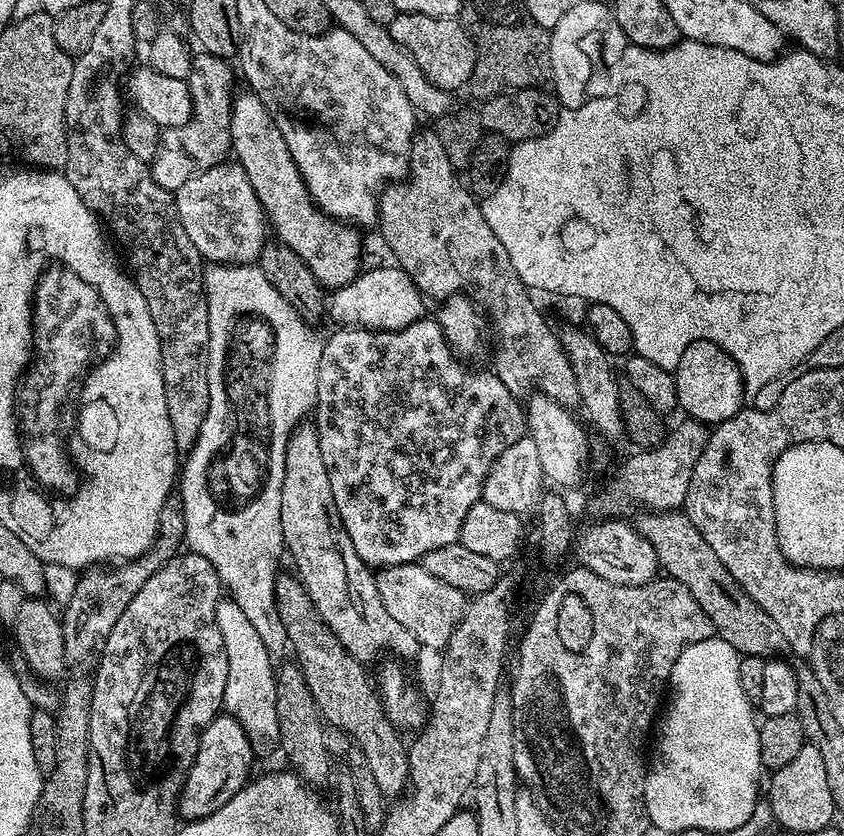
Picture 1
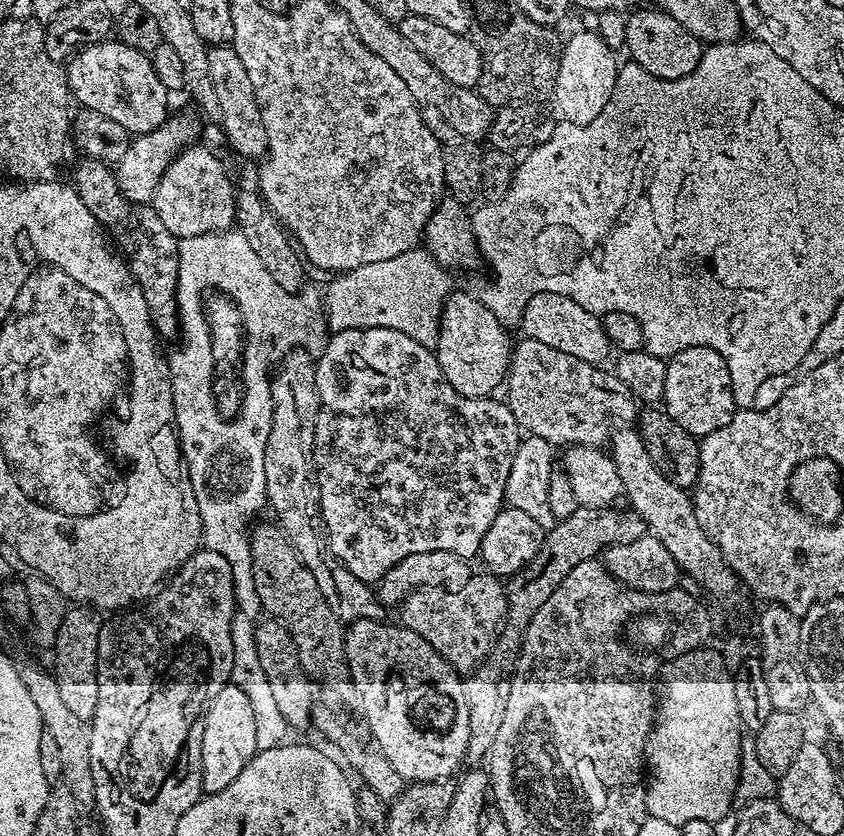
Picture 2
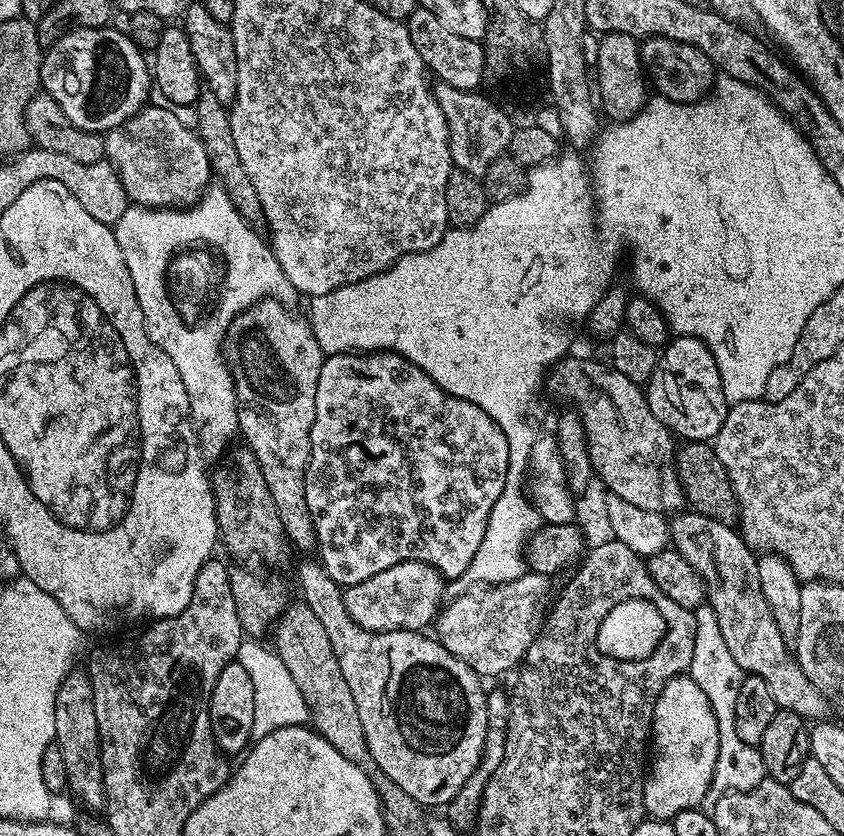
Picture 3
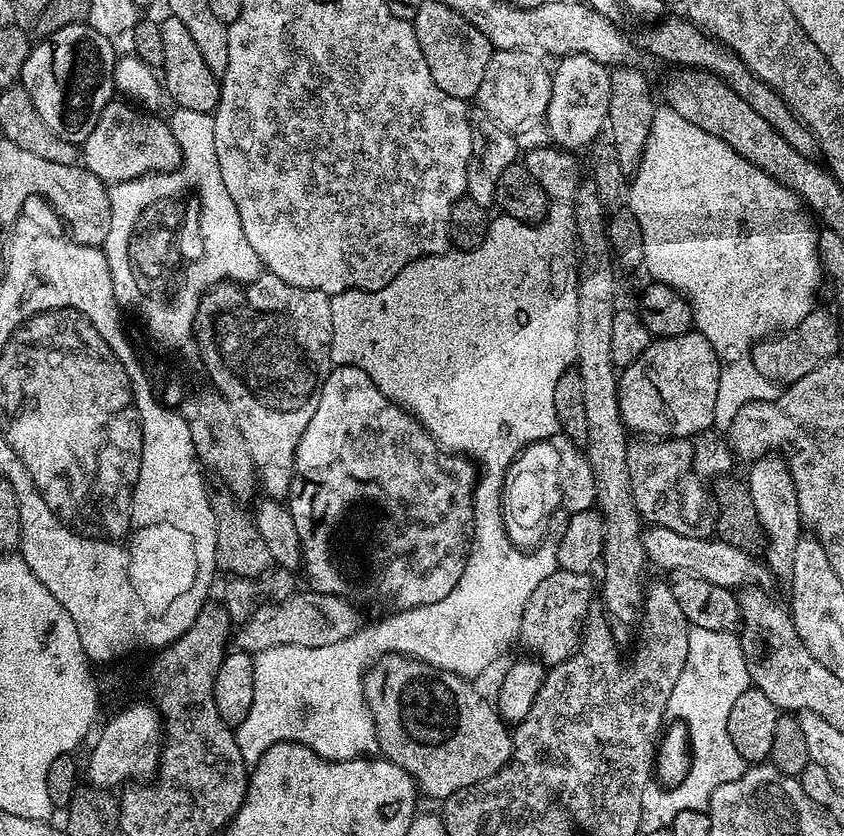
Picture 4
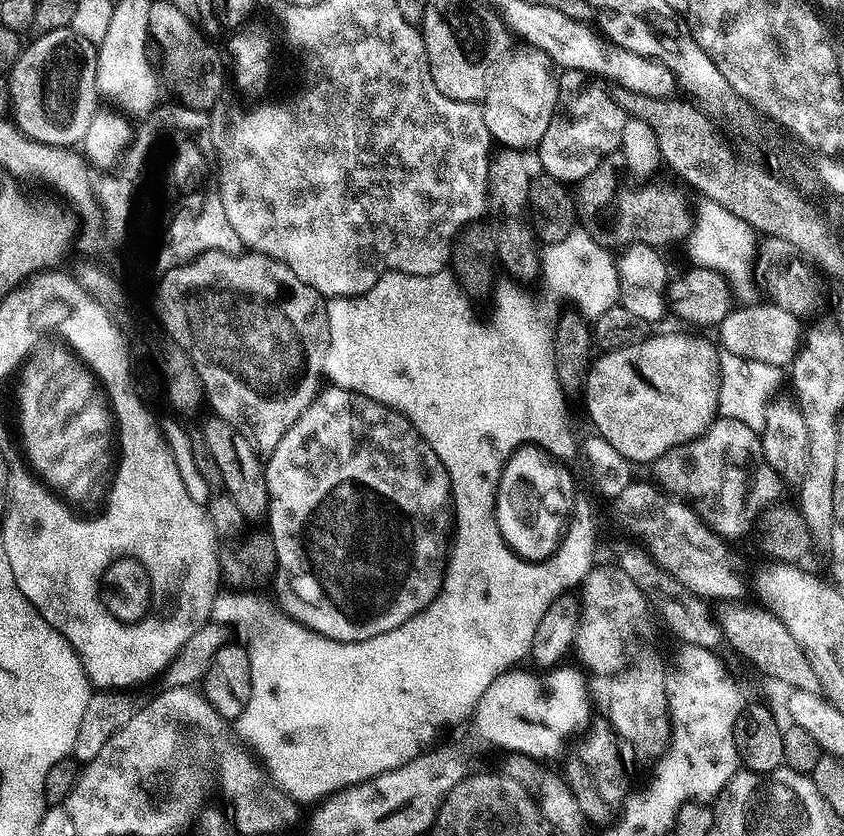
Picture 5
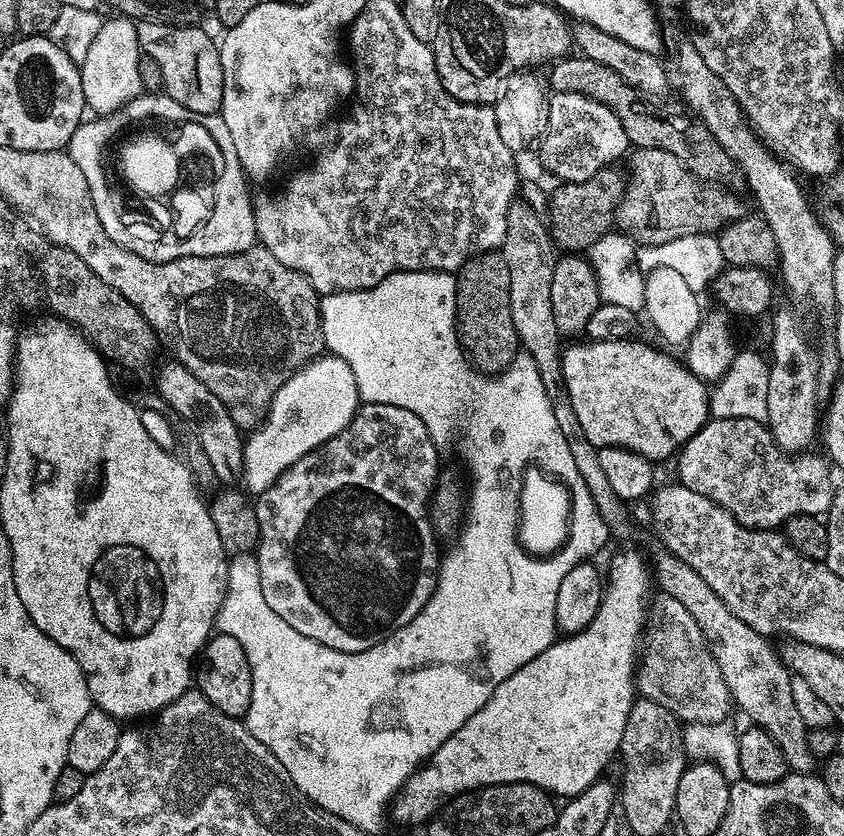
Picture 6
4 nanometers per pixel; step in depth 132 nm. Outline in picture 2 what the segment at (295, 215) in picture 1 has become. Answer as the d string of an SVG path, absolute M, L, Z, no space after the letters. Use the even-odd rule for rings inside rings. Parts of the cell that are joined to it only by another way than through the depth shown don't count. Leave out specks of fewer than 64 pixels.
M212 46L208 49L210 58L210 79L214 82L214 90L218 97L218 107L222 109L219 127L224 127L224 136L228 144L240 156L248 160L259 161L268 151L266 130L262 126L262 114L258 110L258 102L254 98L254 86L250 83L250 73L242 58L231 46Z

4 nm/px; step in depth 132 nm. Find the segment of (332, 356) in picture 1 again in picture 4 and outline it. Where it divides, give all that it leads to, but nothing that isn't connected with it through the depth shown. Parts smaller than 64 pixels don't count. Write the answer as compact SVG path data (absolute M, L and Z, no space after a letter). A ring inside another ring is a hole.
M341 364L333 367L325 375L319 393L314 401L312 417L296 447L294 459L294 475L289 482L286 503L294 518L294 526L300 539L302 572L308 575L313 589L331 596L342 596L353 602L360 600L389 600L396 610L417 608L434 602L442 602L454 586L458 586L458 578L466 570L468 554L472 550L472 530L474 528L474 510L472 509L472 489L476 486L478 472L471 459L453 454L437 444L436 439L422 427L419 420L410 412L405 412L399 404L387 400L370 382L370 378L353 364Z

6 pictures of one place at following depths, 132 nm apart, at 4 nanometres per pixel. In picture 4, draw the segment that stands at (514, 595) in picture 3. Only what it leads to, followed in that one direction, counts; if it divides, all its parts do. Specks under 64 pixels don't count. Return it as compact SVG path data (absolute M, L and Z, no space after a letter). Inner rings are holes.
M558 570L550 574L550 578L542 578L534 594L530 594L518 640L529 648L525 648L529 653L538 654L545 665L560 664L576 651L581 641L582 625L589 615L588 607L592 604L592 578L587 572Z

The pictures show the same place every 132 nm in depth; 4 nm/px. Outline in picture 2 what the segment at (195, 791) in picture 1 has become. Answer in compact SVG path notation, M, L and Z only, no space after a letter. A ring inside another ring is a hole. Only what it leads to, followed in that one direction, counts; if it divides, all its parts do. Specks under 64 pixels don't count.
M231 682L222 686L214 694L214 702L206 710L204 729L202 730L202 786L204 792L211 794L226 790L242 770L246 770L258 751L258 737L254 730L254 710L250 707L250 698L242 694L237 684Z

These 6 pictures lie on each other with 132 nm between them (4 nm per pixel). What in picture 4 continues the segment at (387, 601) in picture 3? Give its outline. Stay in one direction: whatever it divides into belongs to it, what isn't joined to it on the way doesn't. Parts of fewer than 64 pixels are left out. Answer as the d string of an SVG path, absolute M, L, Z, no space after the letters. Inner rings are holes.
M315 590L297 591L286 600L279 602L261 603L257 606L252 616L245 621L244 624L239 625L234 632L234 644L241 652L251 652L253 654L258 652L265 652L267 648L274 646L306 646L307 648L317 648L318 646L330 646L330 642L338 642L345 640L351 636L356 635L362 627L360 621L360 612L353 601L342 596L331 596L325 592L318 592Z

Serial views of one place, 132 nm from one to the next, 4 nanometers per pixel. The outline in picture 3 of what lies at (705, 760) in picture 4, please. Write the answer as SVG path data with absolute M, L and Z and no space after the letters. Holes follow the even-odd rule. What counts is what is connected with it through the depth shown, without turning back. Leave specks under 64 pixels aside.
M703 604L694 611L696 614L694 654L691 655L688 674L707 694L707 700L714 709L715 720L718 722L719 756L715 763L711 786L703 802L703 807L711 810L722 797L732 792L748 793L756 789L767 777L767 772L759 747L746 743L737 730L737 698L745 673L738 666L738 662L731 657L730 650L723 641L722 630L719 629L717 615L714 614L713 608Z

